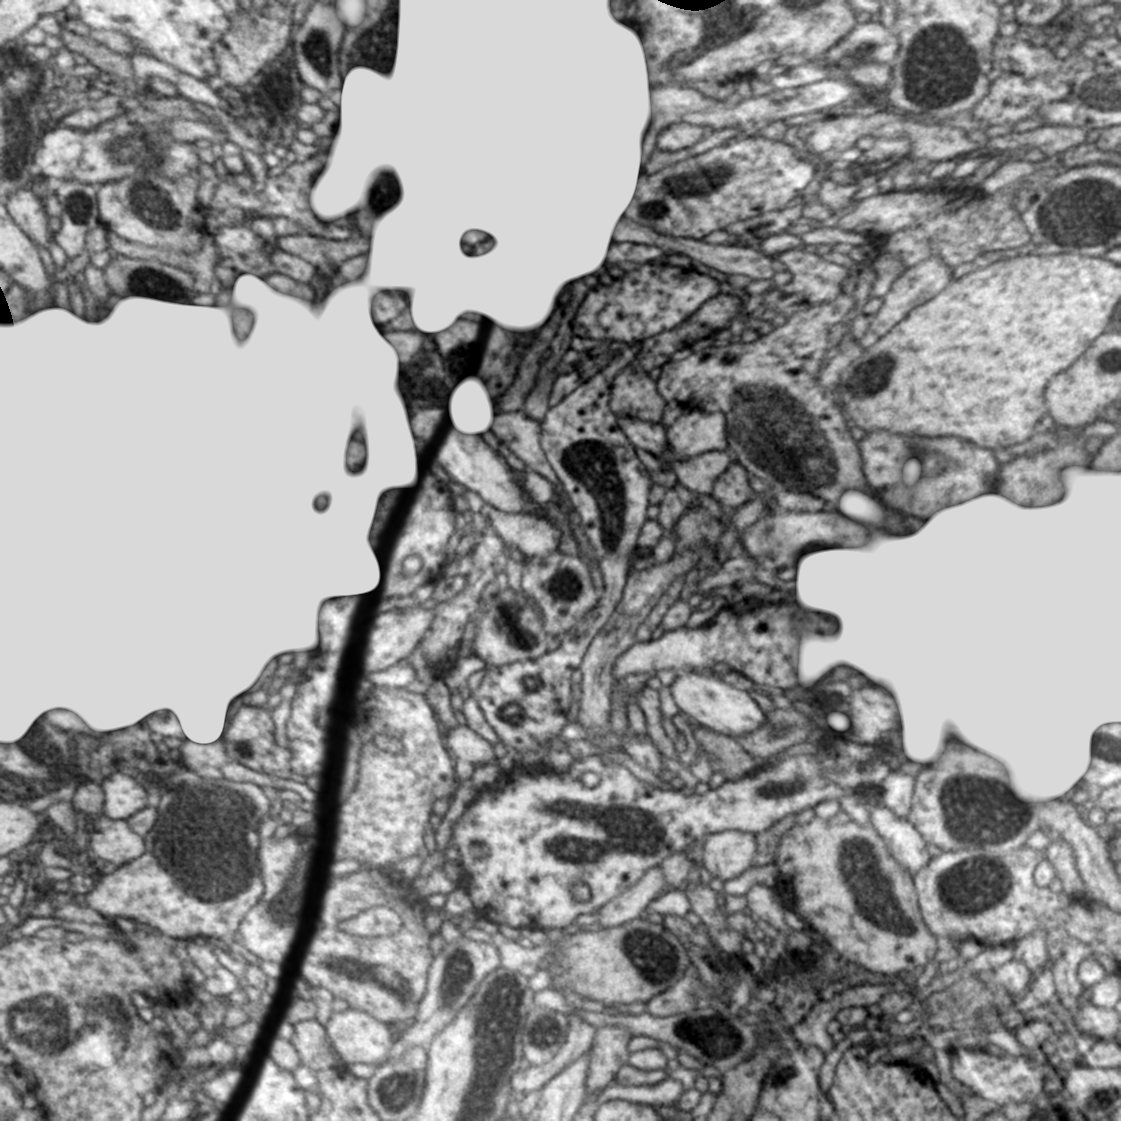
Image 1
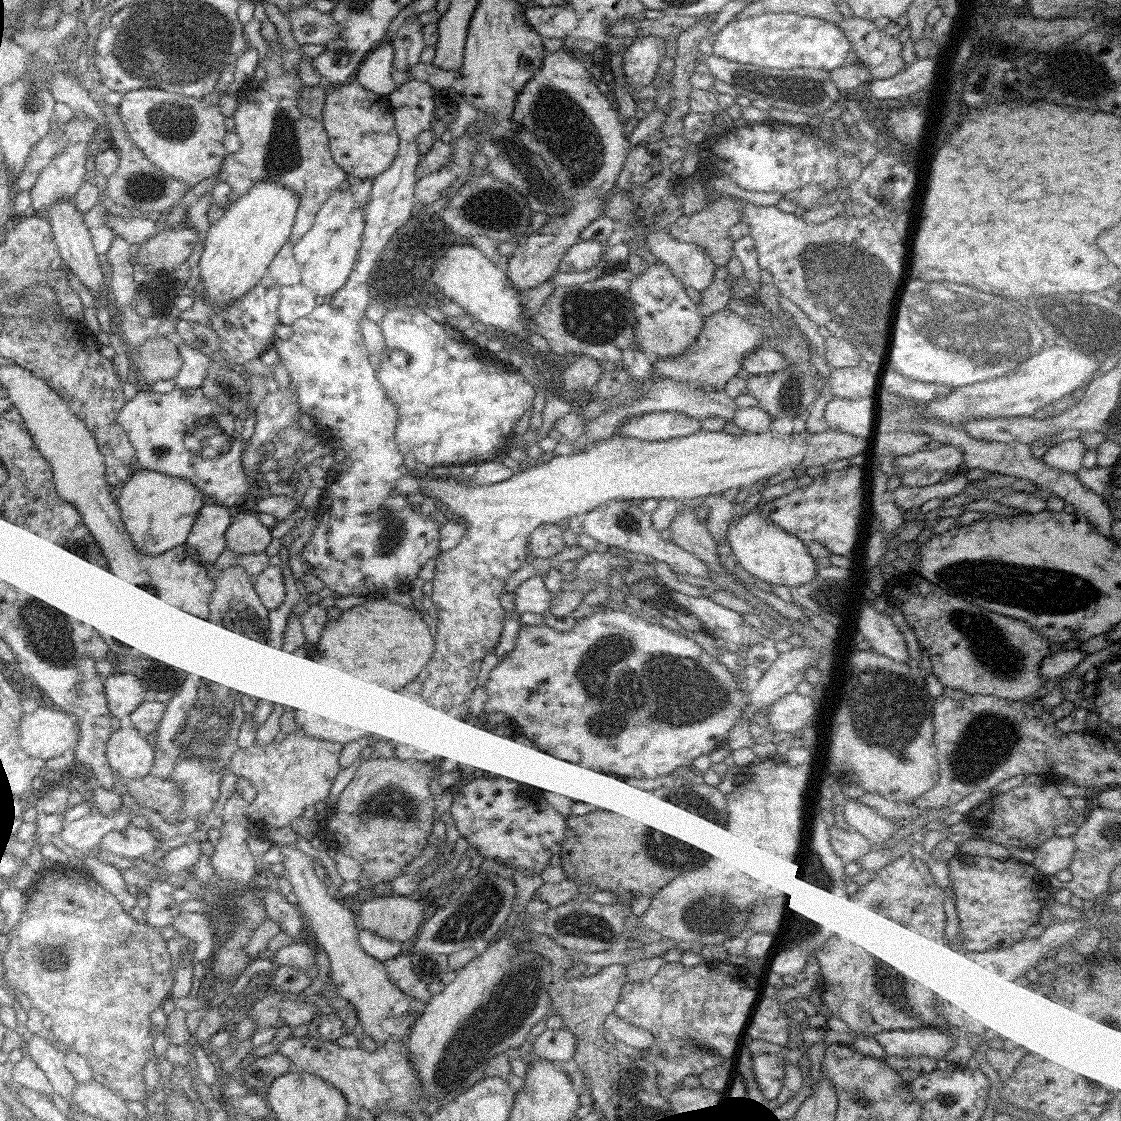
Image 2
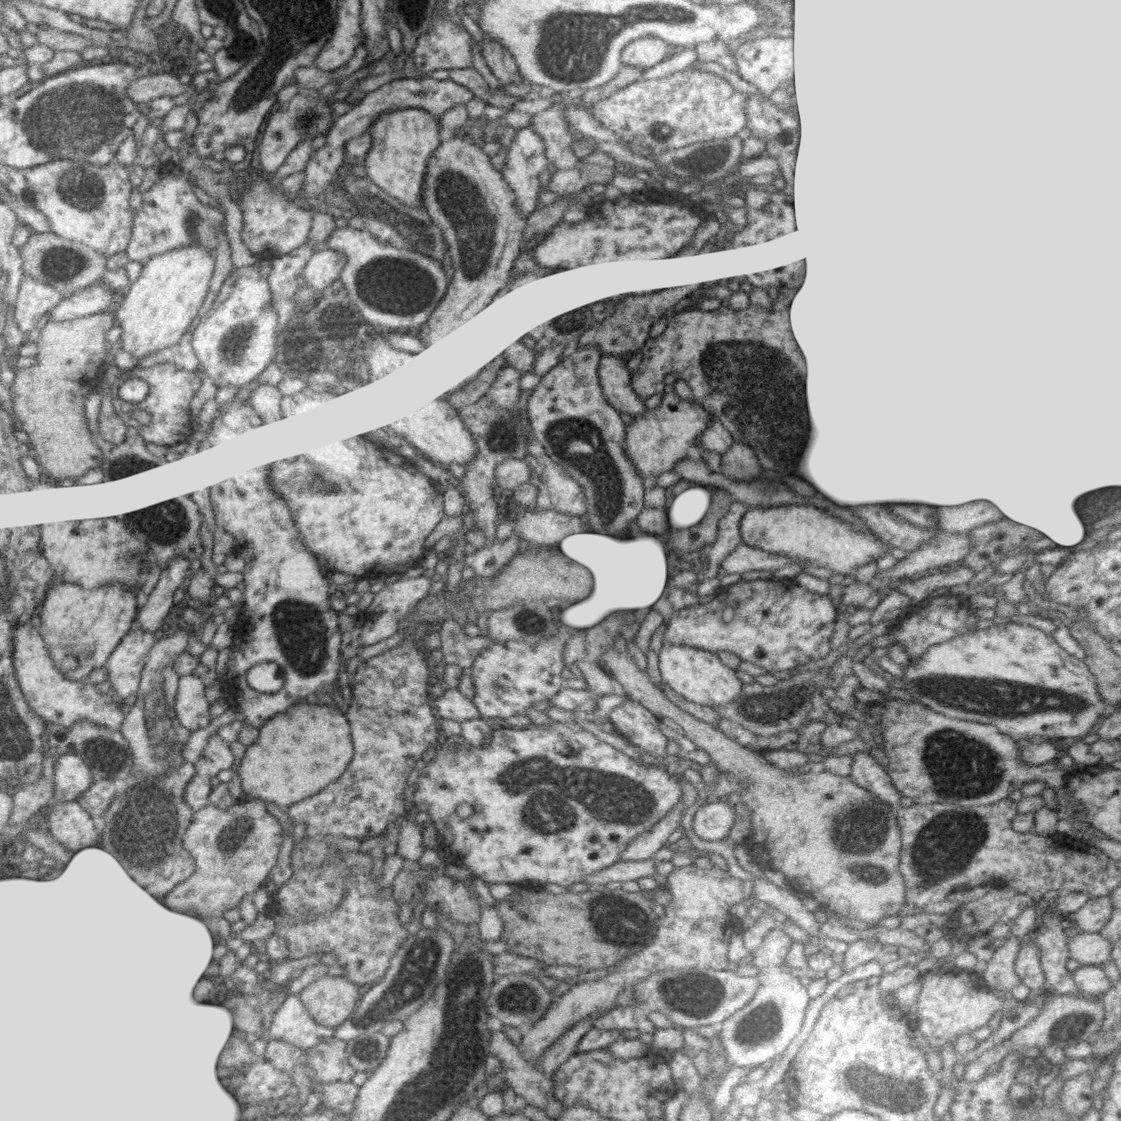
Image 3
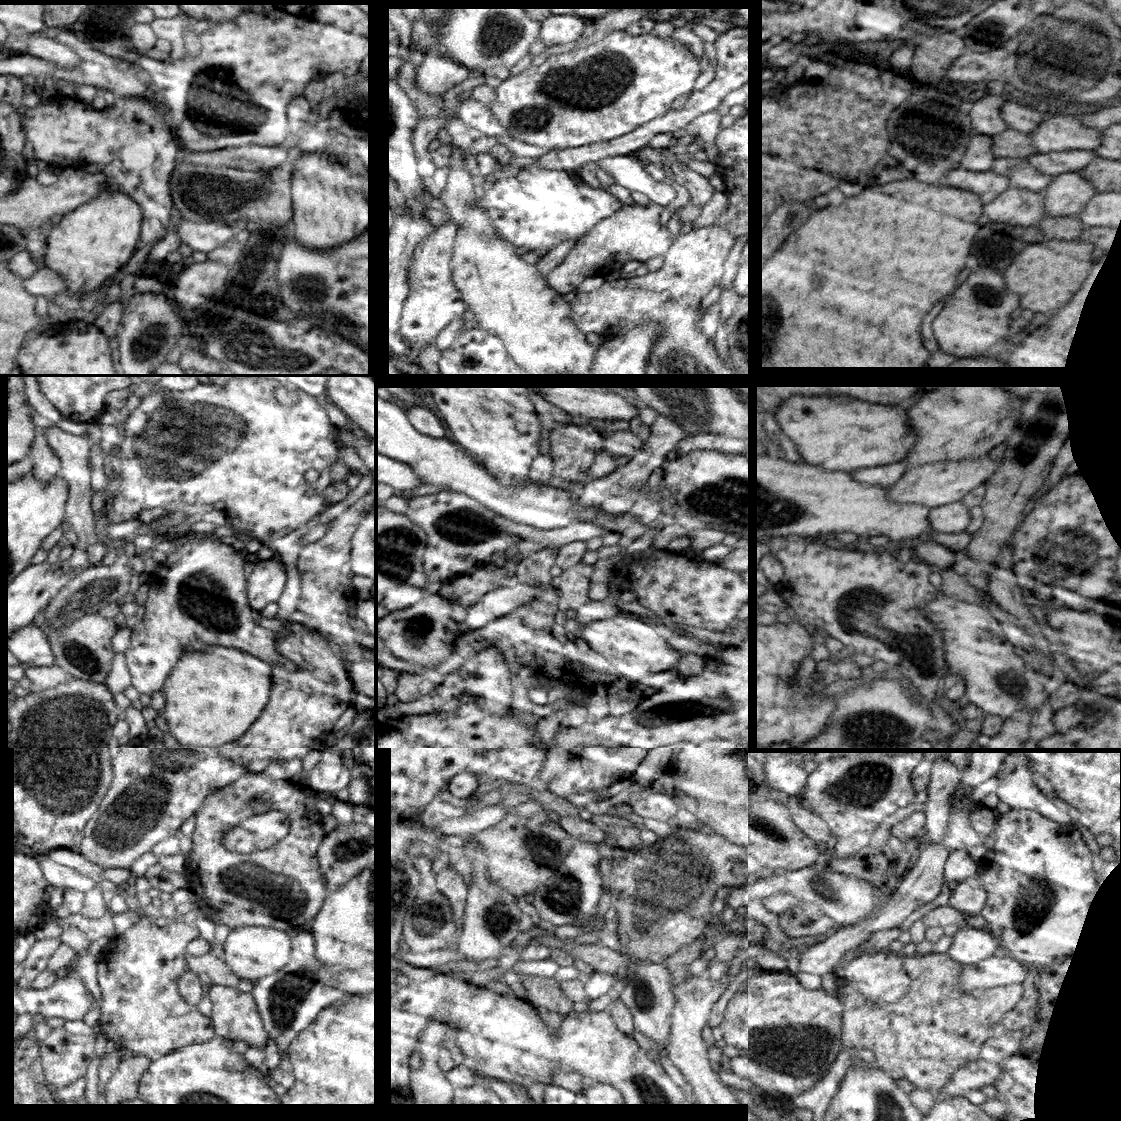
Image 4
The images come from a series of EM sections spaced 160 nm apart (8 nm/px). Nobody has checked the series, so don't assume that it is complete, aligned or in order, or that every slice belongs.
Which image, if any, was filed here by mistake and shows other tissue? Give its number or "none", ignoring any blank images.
none

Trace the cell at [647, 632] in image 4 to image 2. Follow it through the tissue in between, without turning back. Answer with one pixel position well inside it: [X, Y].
[764, 550]

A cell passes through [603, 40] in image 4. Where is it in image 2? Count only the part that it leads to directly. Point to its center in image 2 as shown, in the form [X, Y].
[788, 40]

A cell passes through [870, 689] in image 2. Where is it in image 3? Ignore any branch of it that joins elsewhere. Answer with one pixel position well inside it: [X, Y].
[835, 842]

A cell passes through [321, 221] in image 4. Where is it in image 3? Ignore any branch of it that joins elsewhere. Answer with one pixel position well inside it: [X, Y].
[405, 140]

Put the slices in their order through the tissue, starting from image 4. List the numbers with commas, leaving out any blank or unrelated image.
4, 1, 3, 2

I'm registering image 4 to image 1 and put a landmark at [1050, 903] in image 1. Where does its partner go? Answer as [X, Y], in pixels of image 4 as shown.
[923, 805]

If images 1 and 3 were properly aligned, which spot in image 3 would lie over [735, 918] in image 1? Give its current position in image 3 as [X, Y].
[715, 883]

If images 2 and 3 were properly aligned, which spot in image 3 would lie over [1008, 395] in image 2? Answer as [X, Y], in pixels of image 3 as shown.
[946, 511]

